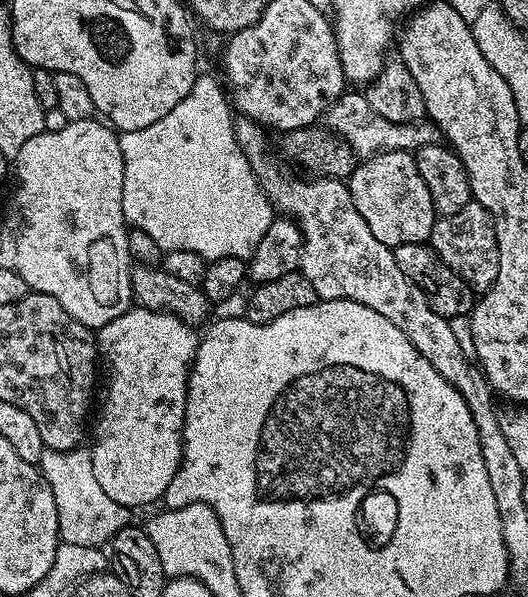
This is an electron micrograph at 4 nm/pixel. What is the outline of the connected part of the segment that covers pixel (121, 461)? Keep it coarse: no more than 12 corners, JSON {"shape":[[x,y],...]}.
{"shape":[[131,307],[97,330],[96,483],[161,502],[199,334]]}

